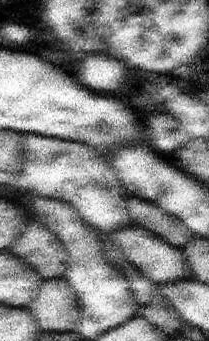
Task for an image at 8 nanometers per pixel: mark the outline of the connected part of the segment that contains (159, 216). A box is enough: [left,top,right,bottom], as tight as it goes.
[126,196,193,248]

